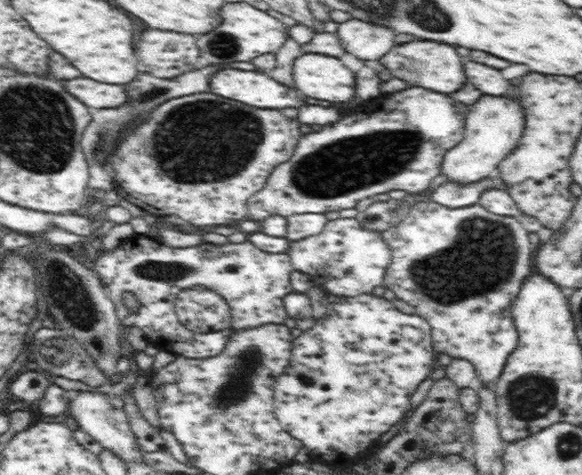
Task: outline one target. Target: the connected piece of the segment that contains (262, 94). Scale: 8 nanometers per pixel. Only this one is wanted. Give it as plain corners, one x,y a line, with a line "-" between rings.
224,69
212,77
210,91
226,99
246,101
260,109
288,109
308,105
306,97
294,87
286,87
280,81
270,79
267,74
240,69

